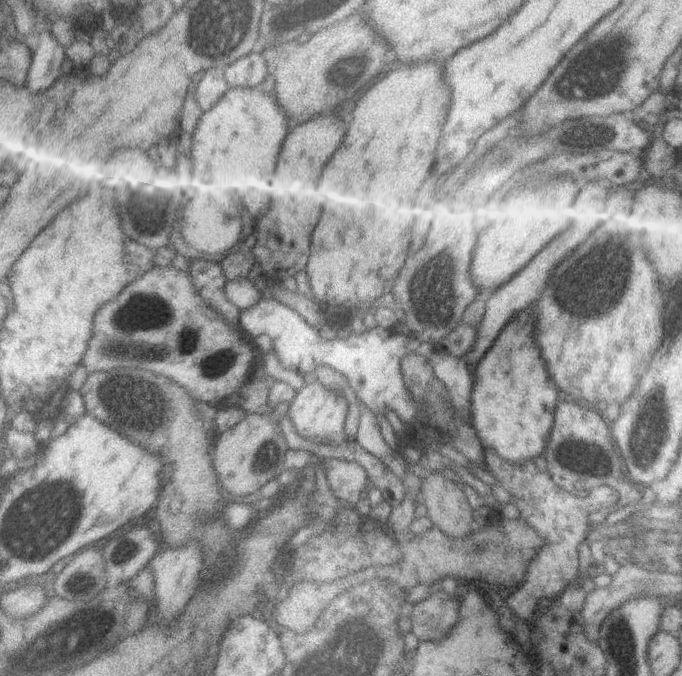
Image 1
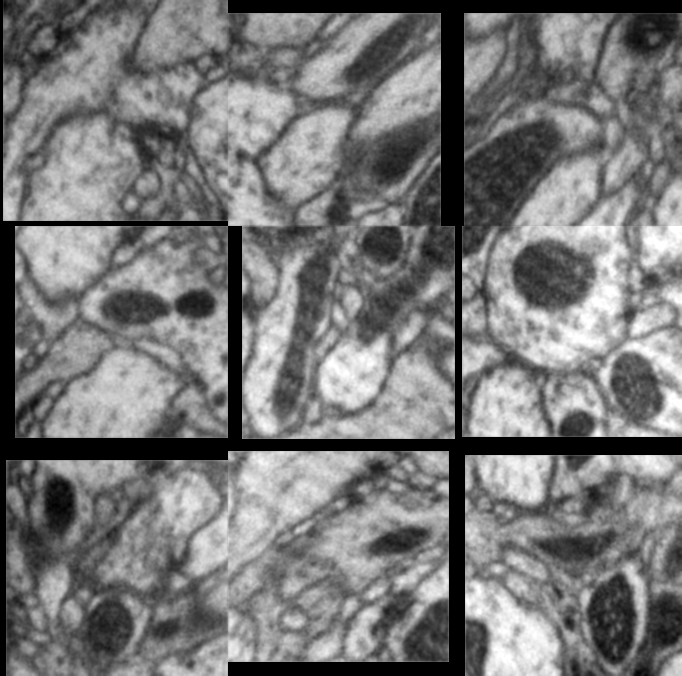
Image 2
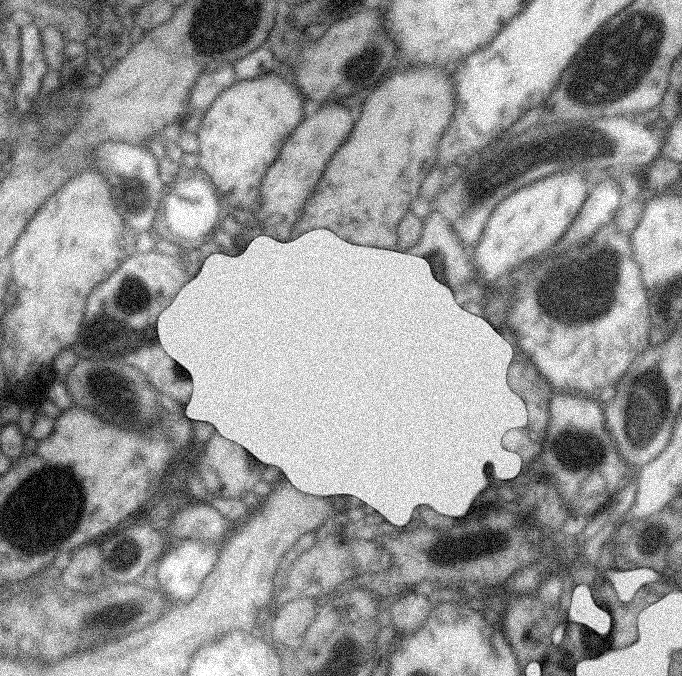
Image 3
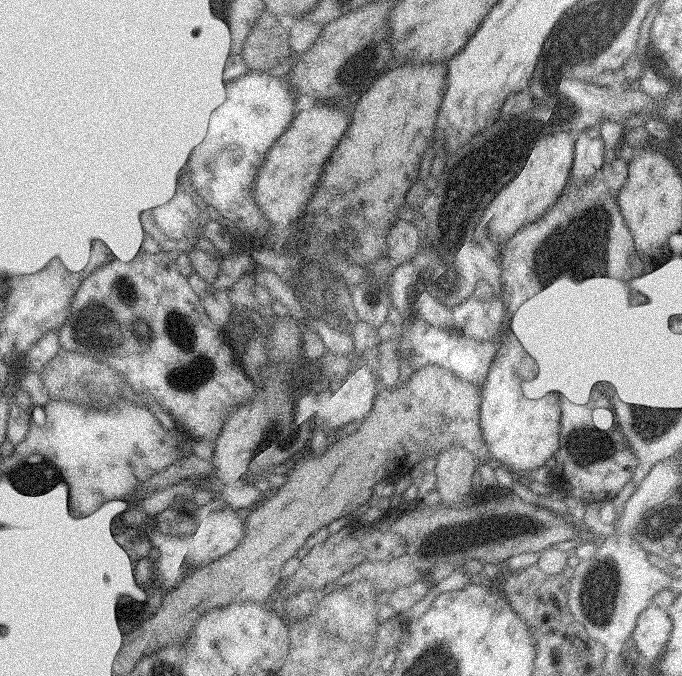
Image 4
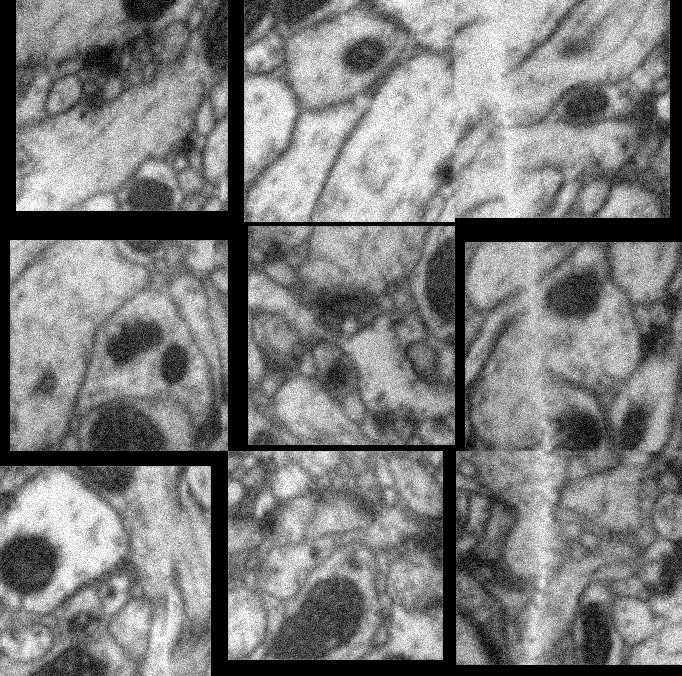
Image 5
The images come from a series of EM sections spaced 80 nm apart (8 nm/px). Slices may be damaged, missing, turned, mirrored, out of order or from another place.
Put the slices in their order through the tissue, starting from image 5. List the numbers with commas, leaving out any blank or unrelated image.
5, 1, 3, 4, 2

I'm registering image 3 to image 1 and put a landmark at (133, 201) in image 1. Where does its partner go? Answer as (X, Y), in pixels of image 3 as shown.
(123, 190)

